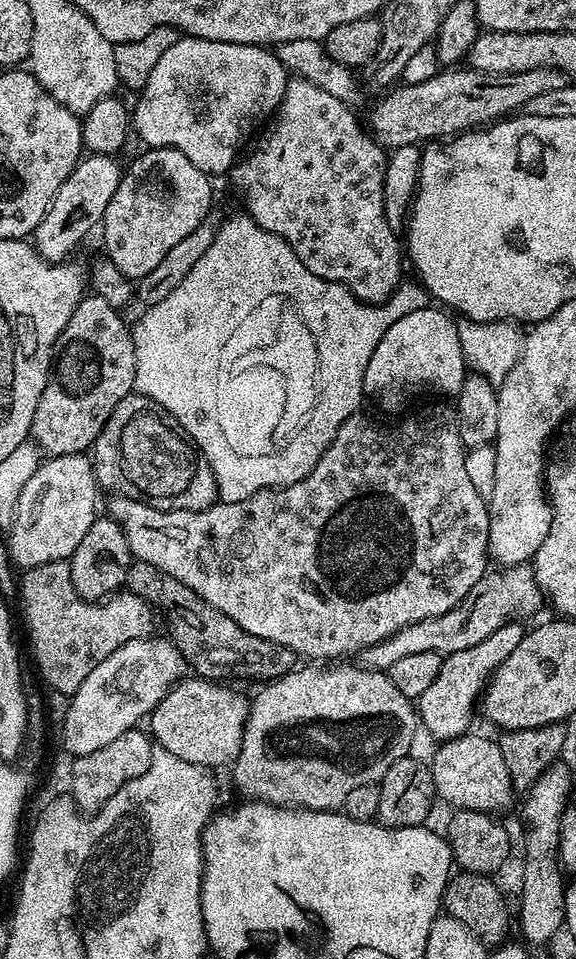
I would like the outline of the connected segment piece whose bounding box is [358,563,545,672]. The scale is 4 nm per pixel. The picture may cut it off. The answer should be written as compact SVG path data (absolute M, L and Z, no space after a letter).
M527 563L501 567L500 572L491 571L483 580L478 581L474 590L454 610L446 610L438 618L430 618L416 622L398 630L390 638L377 644L371 644L358 653L359 667L369 668L375 672L387 672L394 662L407 658L410 654L423 654L425 650L436 652L446 657L458 650L470 650L470 646L478 646L478 642L490 638L494 630L498 630L509 622L520 622L523 616L532 616L545 603L536 575Z

